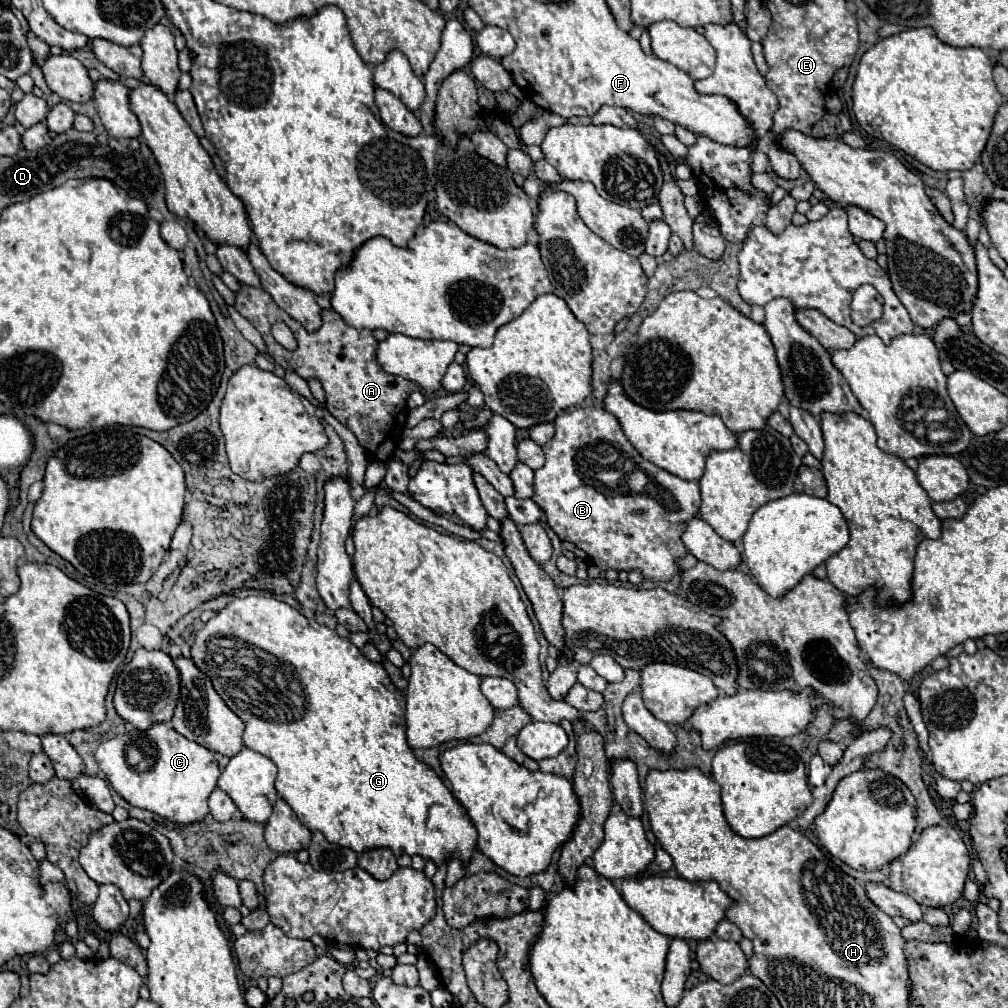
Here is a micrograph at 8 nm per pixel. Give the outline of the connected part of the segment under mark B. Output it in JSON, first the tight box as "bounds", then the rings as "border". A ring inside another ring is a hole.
{"bounds":[533,406,701,580],"border":[[[593,406],[557,416],[555,436],[545,444],[545,458],[543,468],[535,470],[533,500],[561,540],[573,542],[603,568],[639,568],[645,578],[655,580],[669,580],[673,574],[681,572],[675,558],[687,554],[681,534],[701,504],[697,482],[677,478],[675,474],[645,460],[625,438],[615,416]],[[611,446],[625,452],[647,474],[649,482],[643,492],[617,494],[593,482],[589,470],[595,460],[605,460]]]}

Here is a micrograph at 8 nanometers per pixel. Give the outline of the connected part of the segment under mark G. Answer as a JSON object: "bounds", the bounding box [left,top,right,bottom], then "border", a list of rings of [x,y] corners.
{"bounds":[189,594,477,864],"border":[[[257,594],[245,598],[233,598],[223,610],[219,610],[195,636],[195,642],[191,646],[189,658],[197,664],[197,668],[207,674],[213,682],[213,688],[223,698],[223,702],[245,722],[245,734],[243,742],[247,748],[271,758],[277,766],[277,780],[275,790],[277,794],[293,808],[293,812],[299,816],[299,820],[309,830],[319,830],[325,834],[327,840],[333,840],[335,844],[341,844],[345,848],[351,848],[353,852],[361,854],[369,848],[391,848],[395,856],[409,854],[421,854],[425,860],[433,860],[437,864],[445,862],[449,856],[459,856],[465,864],[469,862],[475,846],[477,846],[477,832],[471,824],[469,816],[461,808],[461,804],[455,800],[455,796],[449,792],[449,788],[441,782],[441,778],[425,764],[419,762],[409,748],[405,740],[405,700],[401,698],[399,690],[389,680],[385,668],[379,662],[371,662],[363,656],[363,652],[349,640],[337,636],[335,630],[317,624],[315,620],[307,620],[299,610],[291,608],[289,604],[277,600],[273,596]]]}

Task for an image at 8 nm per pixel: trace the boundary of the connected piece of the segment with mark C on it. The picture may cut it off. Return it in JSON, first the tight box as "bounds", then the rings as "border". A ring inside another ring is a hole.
{"bounds":[95,723,221,824],"border":[[[166,723],[153,724],[145,736],[155,746],[155,754],[143,752],[139,732],[115,736],[99,744],[95,760],[105,772],[113,790],[131,806],[155,812],[157,816],[177,824],[193,824],[203,820],[209,814],[207,798],[217,786],[217,778],[221,774],[215,752],[187,740]],[[147,758],[151,762],[147,762]]]}

